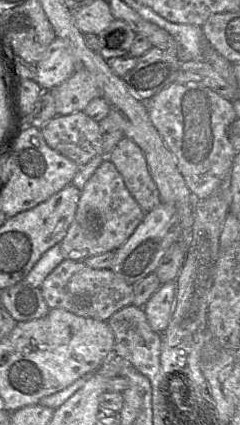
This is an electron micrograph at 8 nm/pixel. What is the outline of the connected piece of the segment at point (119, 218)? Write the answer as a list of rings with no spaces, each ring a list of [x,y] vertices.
[[[104,160],[82,189],[75,218],[59,243],[64,259],[84,261],[116,251],[131,237],[146,214],[129,192],[116,166]]]

